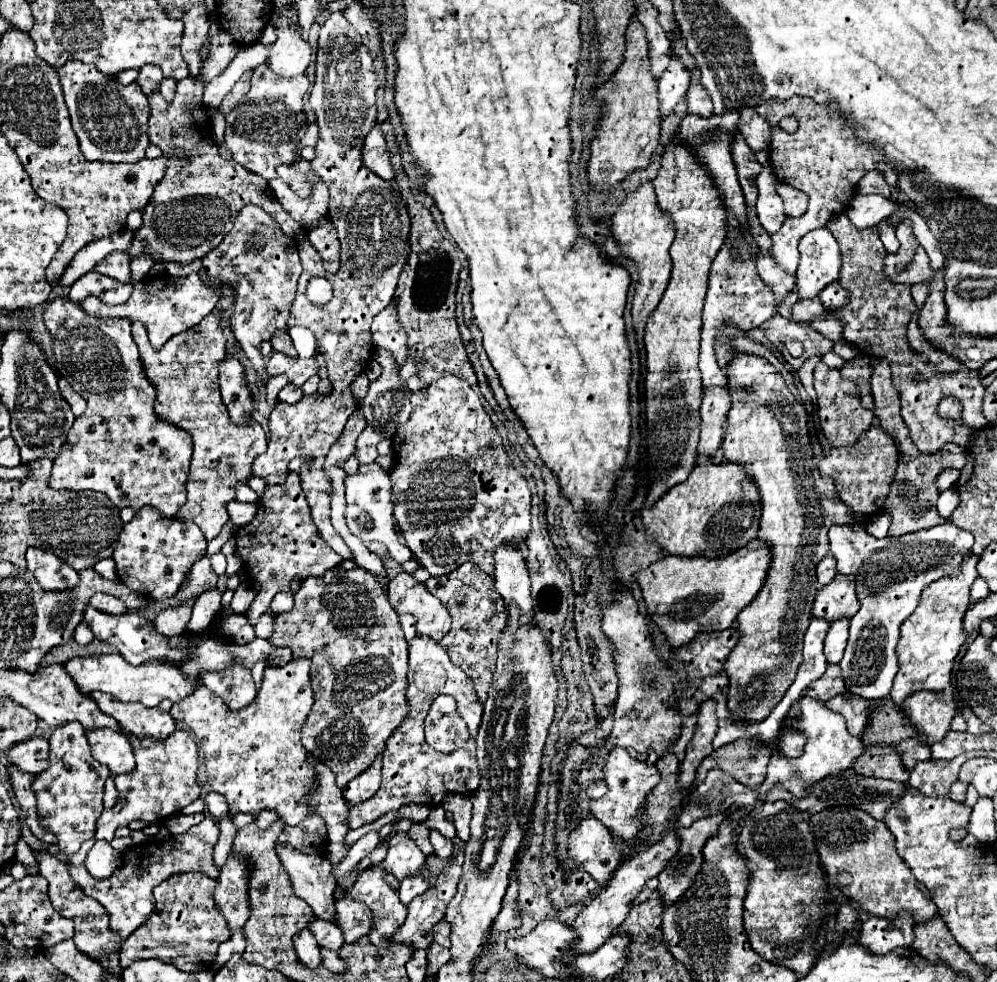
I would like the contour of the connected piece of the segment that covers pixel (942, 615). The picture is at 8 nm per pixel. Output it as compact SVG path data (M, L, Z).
M966 553L962 559L960 573L954 577L942 577L934 583L930 583L922 591L920 605L916 611L902 623L900 631L900 641L896 647L898 661L900 661L900 671L894 679L894 687L890 691L890 697L896 705L902 705L908 695L912 695L916 689L922 691L942 691L944 687L950 685L950 675L952 675L952 665L954 659L960 651L960 647L966 641L966 631L962 627L962 617L970 605L970 587L974 579L978 577L976 573L976 563L978 557L972 553Z

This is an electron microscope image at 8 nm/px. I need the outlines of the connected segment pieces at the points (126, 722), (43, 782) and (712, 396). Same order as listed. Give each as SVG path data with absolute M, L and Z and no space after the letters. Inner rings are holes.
M90 693L90 699L98 703L102 713L114 717L124 733L162 741L176 729L176 723L170 715L170 701L162 701L156 707L144 707L142 703L114 701L114 697L106 697L106 693Z
M78 721L54 729L50 737L50 767L36 775L32 787L38 797L40 821L58 837L56 849L62 863L68 863L68 857L76 853L84 841L94 837L96 821L104 809L102 791L108 775L110 769L94 761L86 741L86 731Z
M728 387L704 391L702 409L700 409L702 437L700 437L700 445L698 445L698 455L714 457L714 453L718 451L730 405L732 405L732 401L730 401Z

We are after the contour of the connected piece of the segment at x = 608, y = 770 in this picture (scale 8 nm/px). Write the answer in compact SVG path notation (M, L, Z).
M612 749L606 767L604 767L606 783L608 783L608 793L600 799L592 801L592 815L602 821L612 835L624 839L626 843L634 843L638 835L642 833L642 823L638 821L640 805L644 803L648 791L660 781L660 773L654 765L648 765L646 761L636 761L626 749Z

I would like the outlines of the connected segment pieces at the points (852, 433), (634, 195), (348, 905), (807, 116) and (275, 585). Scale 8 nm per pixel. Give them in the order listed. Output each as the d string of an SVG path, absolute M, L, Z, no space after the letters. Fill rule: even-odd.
M816 365L814 369L814 389L818 393L818 415L824 437L832 443L832 447L848 447L858 441L858 437L870 429L874 413L860 405L860 391L854 381L844 379L840 371L830 369L826 365Z
M642 183L636 191L628 193L626 199L618 205L616 215L612 217L612 229L614 229L614 237L620 241L622 251L628 253L628 257L640 267L640 281L638 281L638 289L636 289L634 301L632 301L632 319L634 319L636 339L638 339L638 345L642 351L644 349L642 333L644 333L646 319L656 309L656 305L660 303L660 299L666 291L666 285L670 281L672 259L670 259L668 251L670 251L672 241L674 241L674 223L658 207L654 185Z
M342 893L342 897L338 897L336 911L336 921L344 933L346 943L354 943L362 935L368 935L370 925L374 925L374 921L370 921L370 909L366 909L366 905L360 901L348 897L348 893Z
M796 95L788 101L766 101L766 103L758 105L756 113L762 115L772 127L772 141L770 141L768 155L770 155L774 175L778 177L778 181L788 183L788 185L804 191L810 197L808 211L798 219L788 217L786 223L782 225L782 229L772 235L774 259L788 273L796 273L796 269L798 269L798 253L796 253L798 241L810 229L824 227L836 215L846 213L846 209L850 207L850 201L854 199L854 191L856 191L858 181L870 169L882 171L888 185L892 185L892 187L896 187L898 175L894 173L894 169L890 165L886 165L886 161L882 161L882 149L874 149L874 145L866 145L866 141L858 141L854 137L854 133L850 133L850 127L846 125L846 119L842 117L842 113L838 113L836 103L818 105L808 97ZM786 115L794 115L800 121L798 131L792 135L784 133L778 127L778 121Z
M288 473L282 485L266 489L264 497L258 501L258 513L254 521L236 531L236 541L236 555L242 559L244 567L248 567L248 583L256 591L254 603L246 611L250 625L256 625L258 617L268 611L270 601L278 591L290 591L292 579L322 577L328 569L342 563L342 557L334 553L314 529L310 505L304 497L298 473Z

